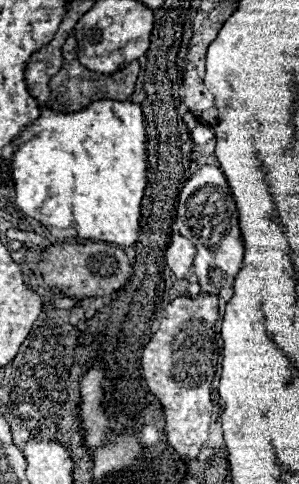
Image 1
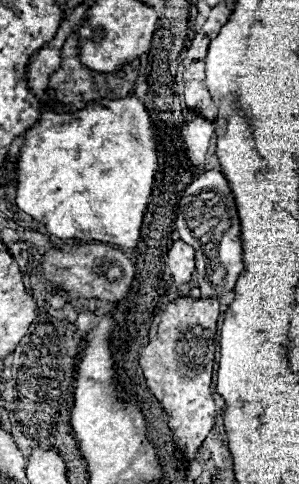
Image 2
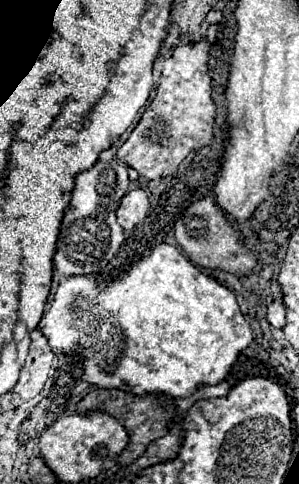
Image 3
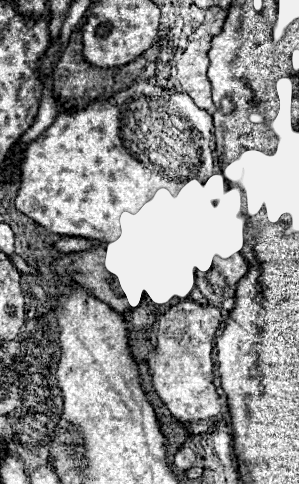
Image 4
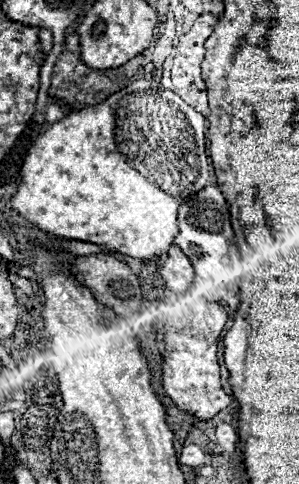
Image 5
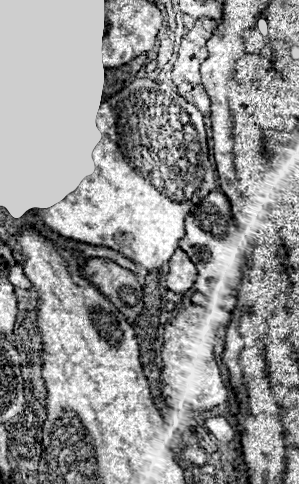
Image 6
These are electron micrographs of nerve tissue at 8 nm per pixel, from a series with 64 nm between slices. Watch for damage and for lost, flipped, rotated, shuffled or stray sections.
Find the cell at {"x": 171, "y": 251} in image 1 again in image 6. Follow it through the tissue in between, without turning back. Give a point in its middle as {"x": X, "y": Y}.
{"x": 182, "y": 273}

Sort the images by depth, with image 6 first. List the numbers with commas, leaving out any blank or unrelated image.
6, 5, 4, 3, 2, 1

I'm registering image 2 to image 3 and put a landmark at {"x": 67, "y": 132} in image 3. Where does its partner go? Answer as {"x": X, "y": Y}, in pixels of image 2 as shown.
{"x": 273, "y": 303}

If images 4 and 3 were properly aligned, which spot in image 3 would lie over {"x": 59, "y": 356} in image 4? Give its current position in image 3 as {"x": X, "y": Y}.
{"x": 282, "y": 181}

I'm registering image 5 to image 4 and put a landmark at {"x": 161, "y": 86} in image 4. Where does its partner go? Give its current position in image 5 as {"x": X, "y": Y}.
{"x": 156, "y": 89}

